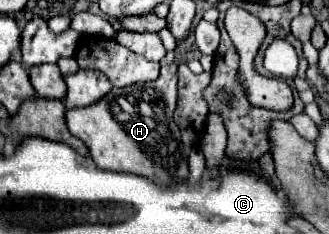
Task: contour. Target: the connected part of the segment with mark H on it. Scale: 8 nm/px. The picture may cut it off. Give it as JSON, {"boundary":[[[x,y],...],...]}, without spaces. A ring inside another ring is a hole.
{"boundary":[[[176,63],[162,65],[160,77],[146,83],[112,89],[88,107],[66,109],[66,127],[80,137],[100,169],[146,175],[158,183],[188,179],[188,153],[180,141],[172,113],[178,99]]]}

